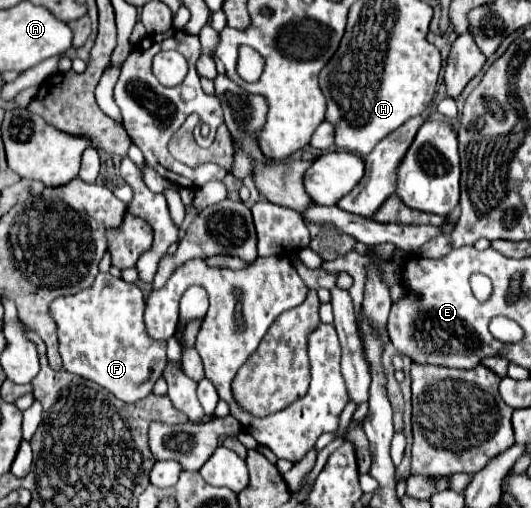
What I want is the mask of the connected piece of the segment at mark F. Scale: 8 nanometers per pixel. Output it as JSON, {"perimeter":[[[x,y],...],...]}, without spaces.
{"perimeter":[[[98,273],[94,285],[70,297],[58,297],[50,305],[50,317],[58,327],[60,341],[60,357],[62,367],[74,375],[90,379],[110,391],[124,403],[136,403],[142,397],[152,393],[154,383],[162,375],[168,359],[166,359],[166,343],[154,341],[144,327],[144,293],[138,285],[126,283],[124,279],[116,279],[110,273]]]}

